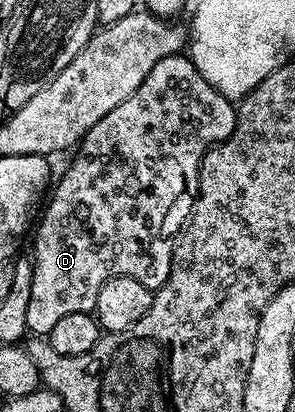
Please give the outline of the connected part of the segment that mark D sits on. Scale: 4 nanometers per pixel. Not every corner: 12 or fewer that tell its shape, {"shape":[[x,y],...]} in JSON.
{"shape":[[154,63],[51,190],[28,333],[170,275],[237,106]]}

